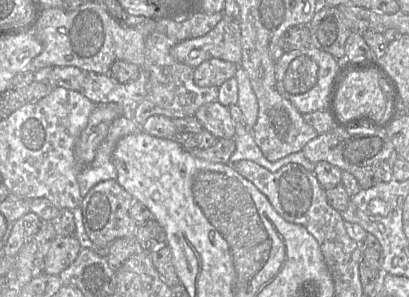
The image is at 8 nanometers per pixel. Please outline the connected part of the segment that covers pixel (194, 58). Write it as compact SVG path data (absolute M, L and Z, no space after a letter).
M224 16L207 34L176 43L170 53L175 60L192 68L211 58L240 64L242 47L239 20Z

